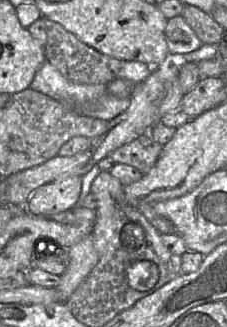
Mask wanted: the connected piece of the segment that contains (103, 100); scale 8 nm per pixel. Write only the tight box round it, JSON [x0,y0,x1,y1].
[30,61,131,121]

